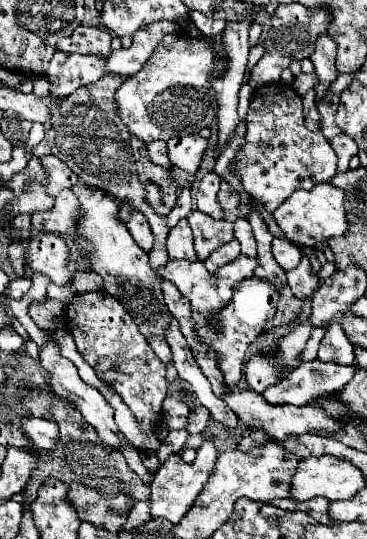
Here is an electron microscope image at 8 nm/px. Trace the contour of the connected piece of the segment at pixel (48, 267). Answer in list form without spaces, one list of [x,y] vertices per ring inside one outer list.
[[[43,234],[29,242],[29,268],[47,274],[53,284],[65,286],[73,282],[73,274],[67,270],[69,248],[57,234]]]

